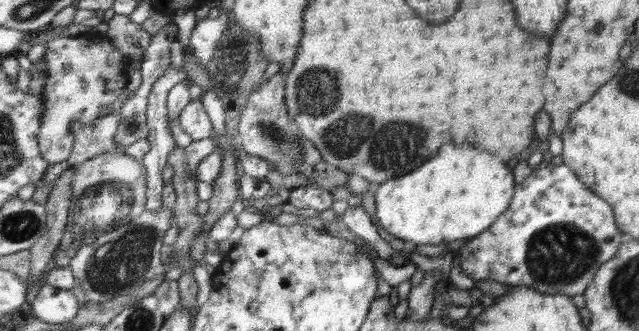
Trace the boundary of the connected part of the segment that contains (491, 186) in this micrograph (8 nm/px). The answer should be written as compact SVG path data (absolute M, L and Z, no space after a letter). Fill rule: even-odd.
M469 143L443 145L443 149L439 149L439 153L427 161L427 165L415 169L415 173L407 173L399 179L390 179L374 187L379 225L408 244L435 245L479 236L509 207L515 187L513 174L495 153L475 149Z

